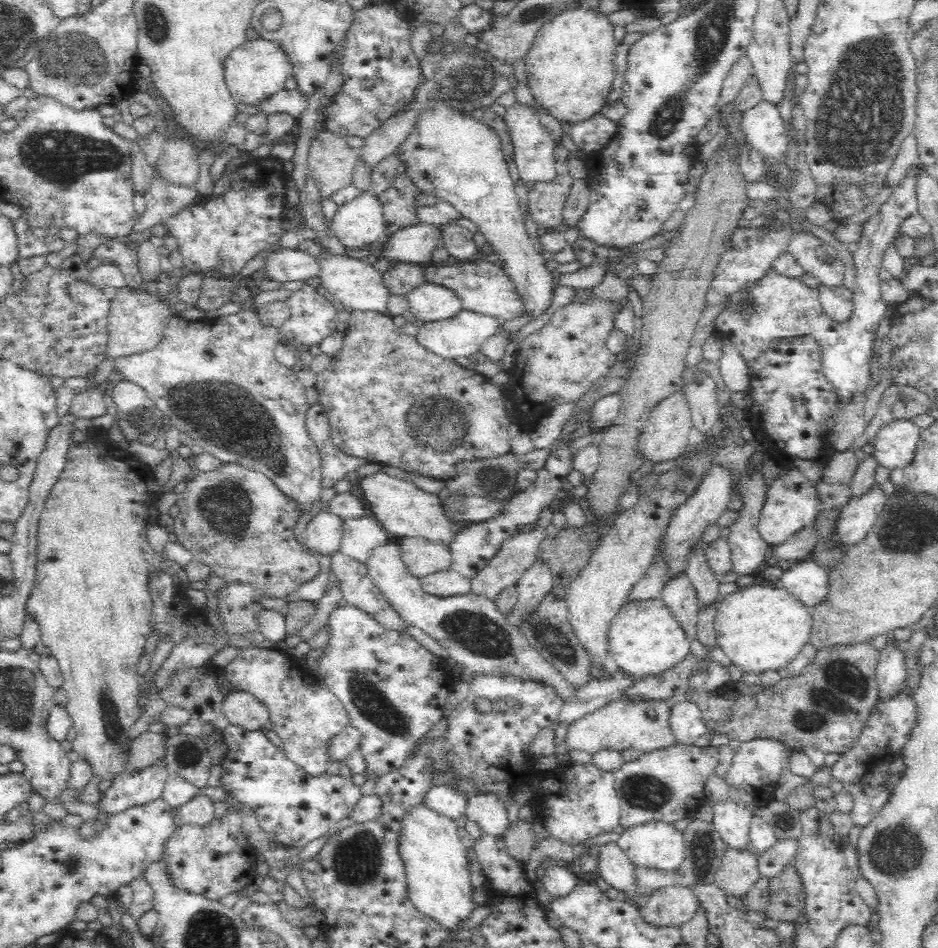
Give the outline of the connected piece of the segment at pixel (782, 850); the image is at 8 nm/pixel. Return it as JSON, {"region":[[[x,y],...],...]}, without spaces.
{"region":[[[779,840],[768,850],[758,854],[757,869],[758,875],[762,879],[774,878],[784,870],[786,865],[790,865],[796,854],[796,843],[792,840]]]}

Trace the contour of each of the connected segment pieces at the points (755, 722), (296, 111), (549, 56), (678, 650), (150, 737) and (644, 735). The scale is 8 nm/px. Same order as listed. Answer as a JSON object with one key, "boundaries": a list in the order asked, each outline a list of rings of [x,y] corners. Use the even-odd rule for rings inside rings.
{"boundaries":[[[[866,643],[826,646],[817,650],[813,662],[804,668],[802,674],[783,678],[756,696],[738,694],[730,688],[729,683],[716,688],[713,692],[689,694],[687,700],[700,707],[704,722],[709,728],[718,724],[718,720],[726,712],[731,712],[733,719],[729,723],[724,723],[719,732],[731,736],[732,739],[739,741],[755,738],[776,739],[782,741],[790,750],[802,752],[804,748],[814,747],[825,754],[845,754],[858,742],[866,721],[877,705],[875,670],[879,654]]],[[[284,88],[274,92],[268,98],[262,98],[258,102],[254,102],[252,107],[254,107],[254,110],[267,115],[286,112],[299,117],[305,111],[307,104],[307,99],[301,96],[298,89],[288,91]]],[[[578,9],[559,14],[539,30],[522,61],[535,104],[558,123],[571,126],[600,114],[614,82],[617,45],[613,25],[602,13]]],[[[660,598],[622,605],[610,622],[605,638],[605,653],[616,662],[626,678],[640,681],[654,677],[658,680],[688,658],[690,644]]],[[[145,731],[130,742],[129,768],[144,769],[154,764],[163,754],[163,734]]],[[[620,699],[579,718],[567,726],[564,741],[566,751],[586,752],[594,756],[600,750],[624,751],[635,749],[640,753],[666,749],[677,745],[668,718],[669,707],[661,702],[622,702]]]]}

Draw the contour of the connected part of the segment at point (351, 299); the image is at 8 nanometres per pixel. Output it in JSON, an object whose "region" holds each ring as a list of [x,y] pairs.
{"region":[[[324,248],[314,257],[314,260],[318,266],[316,277],[320,280],[320,288],[327,290],[337,302],[342,302],[343,306],[350,306],[354,311],[386,314],[387,300],[390,295],[382,283],[382,275],[378,273],[371,261],[334,254]]]}

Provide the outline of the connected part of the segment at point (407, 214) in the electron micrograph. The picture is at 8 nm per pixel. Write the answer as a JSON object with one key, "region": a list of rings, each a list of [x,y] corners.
{"region":[[[399,158],[392,184],[376,196],[383,209],[385,235],[390,236],[400,228],[409,228],[421,223],[416,211],[426,207],[426,204],[418,204],[418,198],[424,194],[426,191],[418,188],[414,179],[410,177],[410,165],[406,160]]]}

